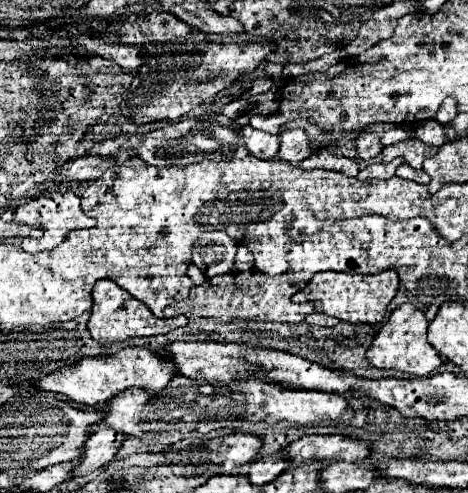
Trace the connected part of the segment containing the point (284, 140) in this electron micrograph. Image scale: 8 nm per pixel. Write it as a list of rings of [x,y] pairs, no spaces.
[[[288,129],[280,135],[280,151],[278,157],[290,163],[300,163],[306,155],[310,155],[310,145],[308,145],[308,135],[304,129]]]

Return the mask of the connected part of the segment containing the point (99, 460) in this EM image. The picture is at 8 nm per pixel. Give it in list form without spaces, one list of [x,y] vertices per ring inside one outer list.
[[[100,429],[98,433],[92,433],[92,435],[86,439],[84,447],[82,447],[80,465],[74,467],[72,477],[88,475],[88,473],[92,473],[94,469],[110,463],[124,439],[126,439],[126,435],[124,435],[124,433],[118,433],[118,431],[114,431],[114,429]]]

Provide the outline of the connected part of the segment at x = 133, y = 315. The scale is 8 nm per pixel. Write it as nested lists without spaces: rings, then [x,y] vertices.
[[[110,279],[96,281],[96,285],[92,289],[92,301],[94,301],[94,305],[92,305],[90,321],[88,321],[88,331],[90,331],[92,339],[100,341],[100,343],[114,343],[114,341],[124,341],[124,339],[132,339],[132,337],[150,337],[150,335],[170,333],[172,329],[188,325],[188,319],[184,315],[176,315],[172,319],[154,317],[152,311],[144,303],[134,299],[128,291],[124,291]]]

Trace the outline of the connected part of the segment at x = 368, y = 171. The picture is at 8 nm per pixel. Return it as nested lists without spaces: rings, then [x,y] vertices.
[[[396,157],[394,161],[390,161],[390,163],[382,163],[382,161],[378,161],[378,163],[370,163],[368,167],[364,167],[360,173],[358,173],[358,179],[390,179],[390,177],[394,177],[394,171],[402,165],[404,161],[402,161],[402,157]]]

